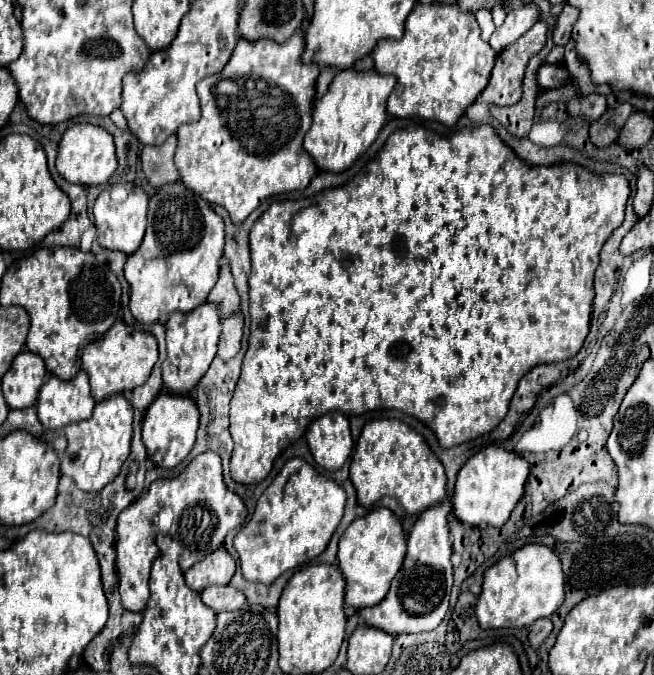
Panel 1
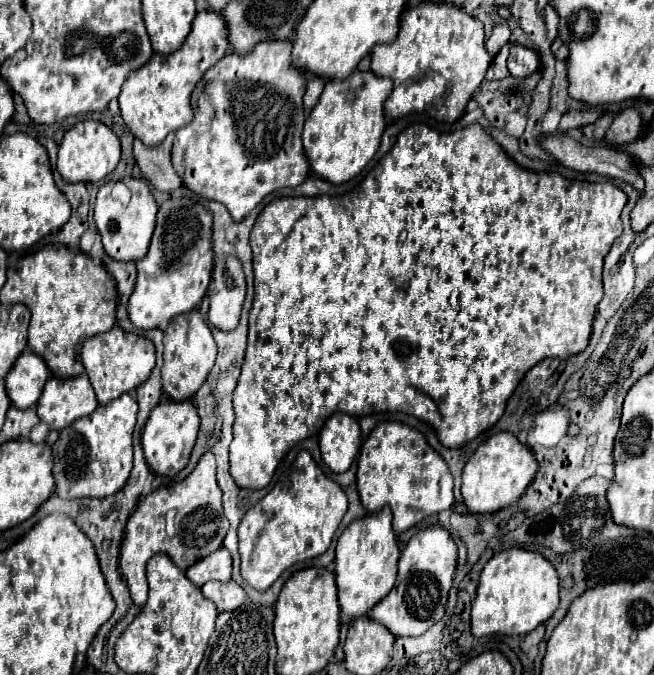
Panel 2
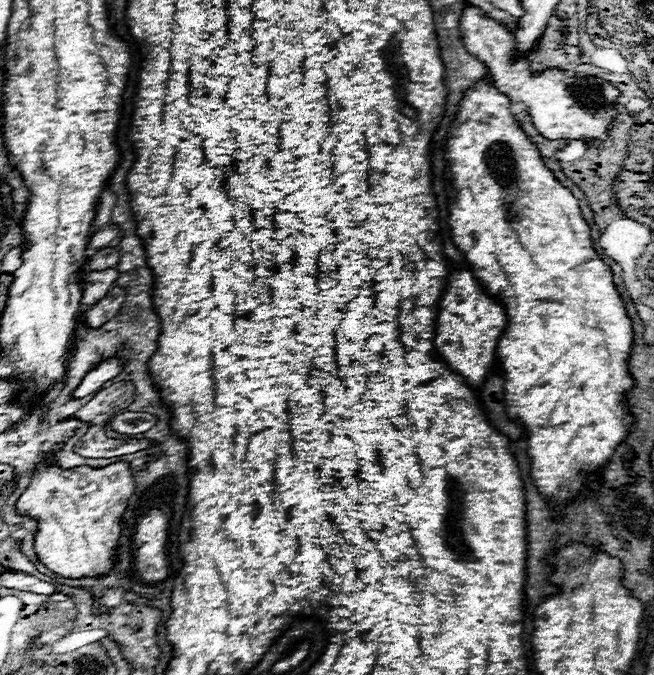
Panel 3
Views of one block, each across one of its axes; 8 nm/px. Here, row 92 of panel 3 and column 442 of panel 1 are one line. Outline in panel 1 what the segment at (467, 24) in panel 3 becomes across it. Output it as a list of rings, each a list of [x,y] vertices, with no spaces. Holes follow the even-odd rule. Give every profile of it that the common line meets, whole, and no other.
[[[450,500],[432,506],[420,514],[412,532],[408,534],[408,554],[396,574],[386,598],[372,606],[360,610],[368,626],[376,626],[392,636],[408,632],[434,630],[446,616],[452,590],[452,544],[448,538],[448,514],[452,510]]]

